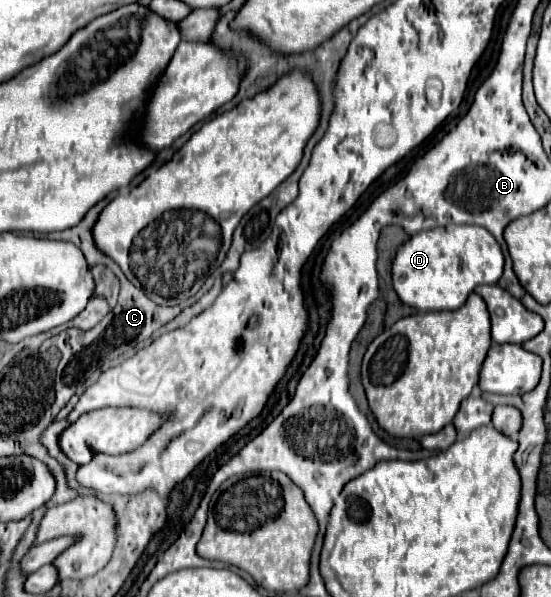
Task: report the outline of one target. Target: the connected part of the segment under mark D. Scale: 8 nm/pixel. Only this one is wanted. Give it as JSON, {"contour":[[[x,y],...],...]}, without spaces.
{"contour":[[[475,225],[437,227],[411,235],[409,241],[397,249],[391,275],[393,275],[393,289],[405,305],[417,311],[443,311],[443,309],[451,311],[459,309],[477,285],[495,285],[499,281],[499,277],[503,275],[503,253],[499,243],[483,227]]]}

